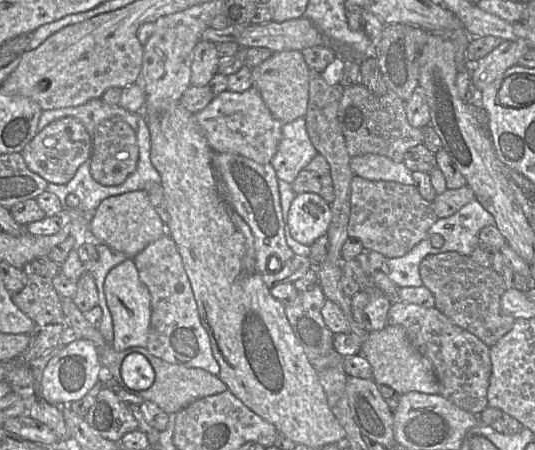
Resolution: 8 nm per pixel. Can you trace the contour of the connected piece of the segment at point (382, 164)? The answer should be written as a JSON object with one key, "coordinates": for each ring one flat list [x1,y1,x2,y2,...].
{"coordinates":[[365,154,352,157,350,168,355,176,370,181,392,181,404,185,414,185,412,171,403,162,377,155]]}

